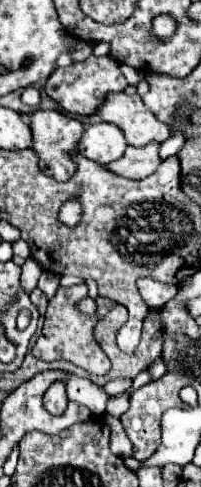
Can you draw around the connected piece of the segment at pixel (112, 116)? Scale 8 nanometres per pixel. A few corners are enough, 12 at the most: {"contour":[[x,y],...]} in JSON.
{"contour":[[109,94],[97,112],[137,148],[165,142],[159,122],[139,94]]}

